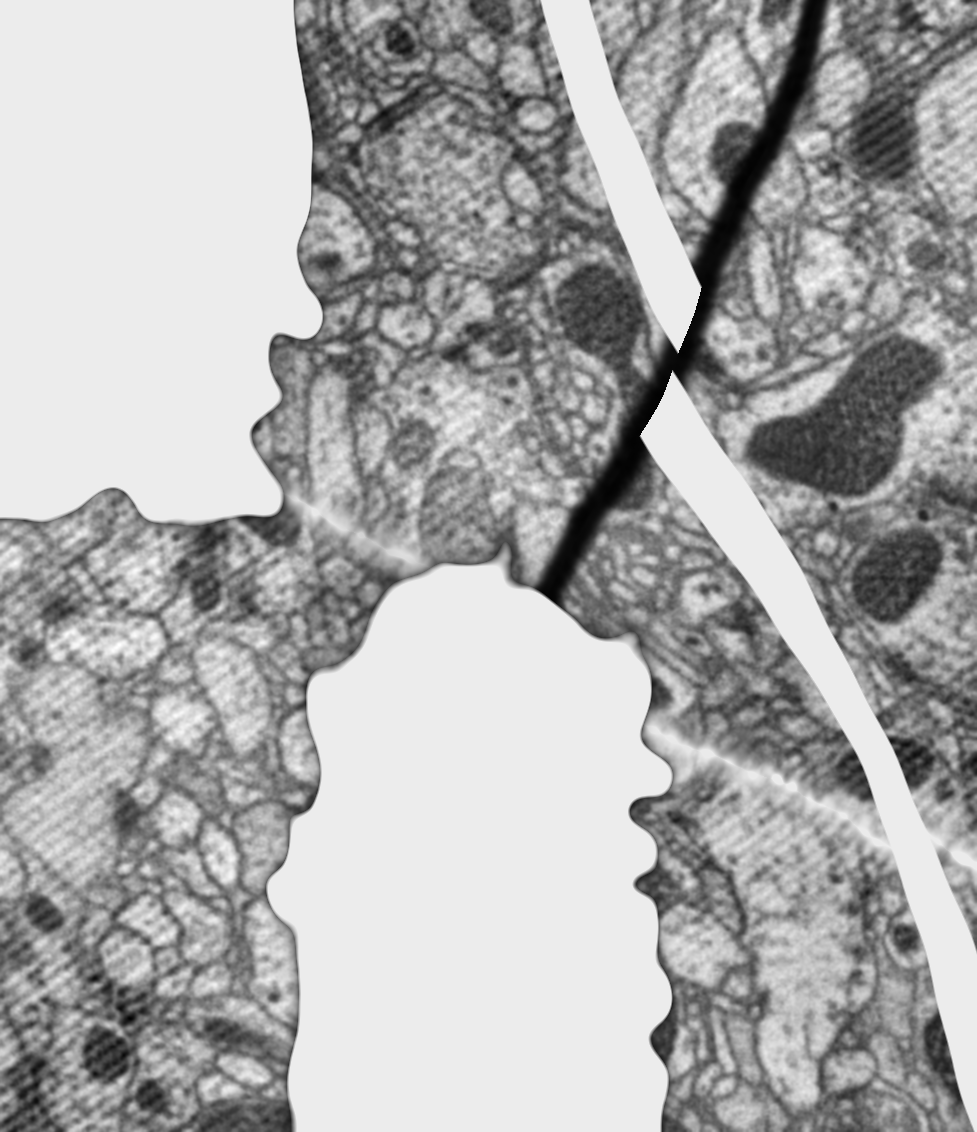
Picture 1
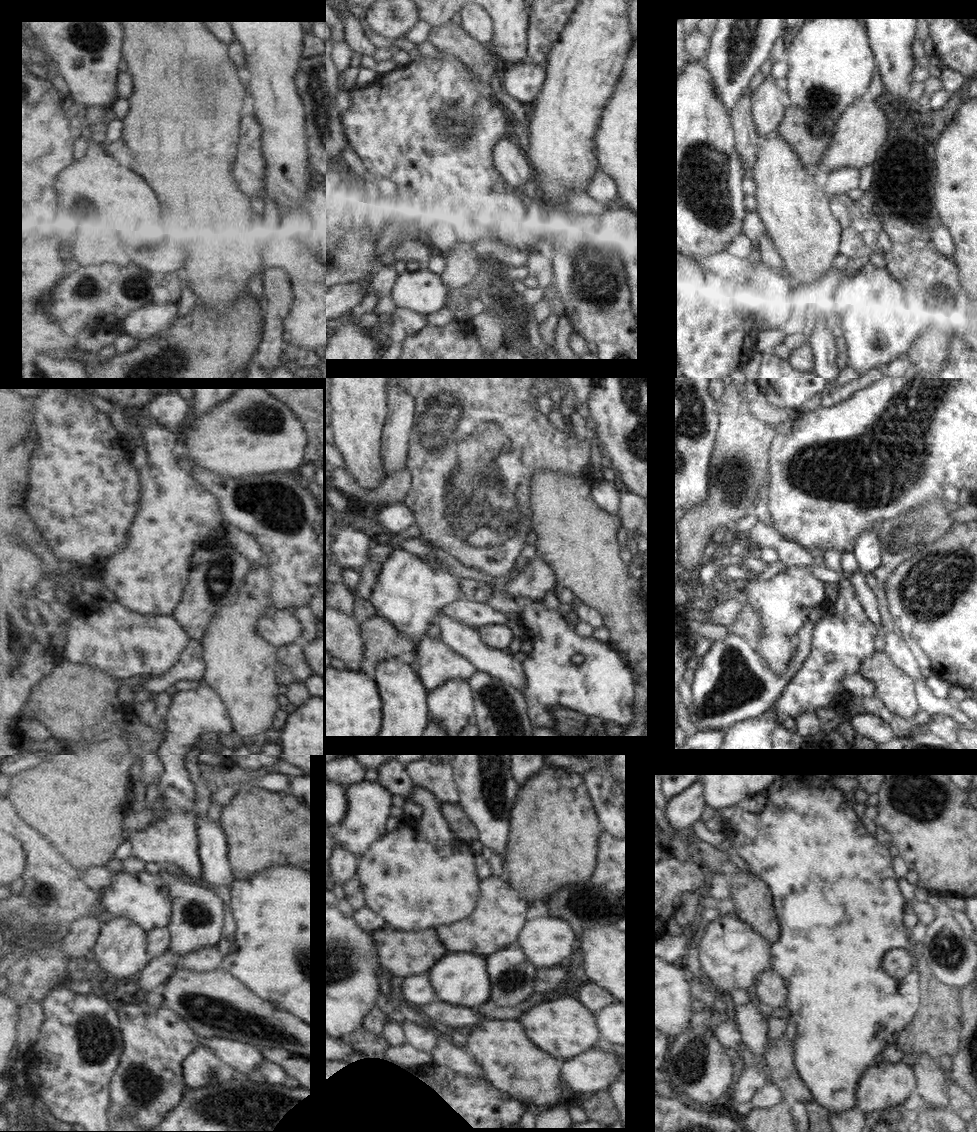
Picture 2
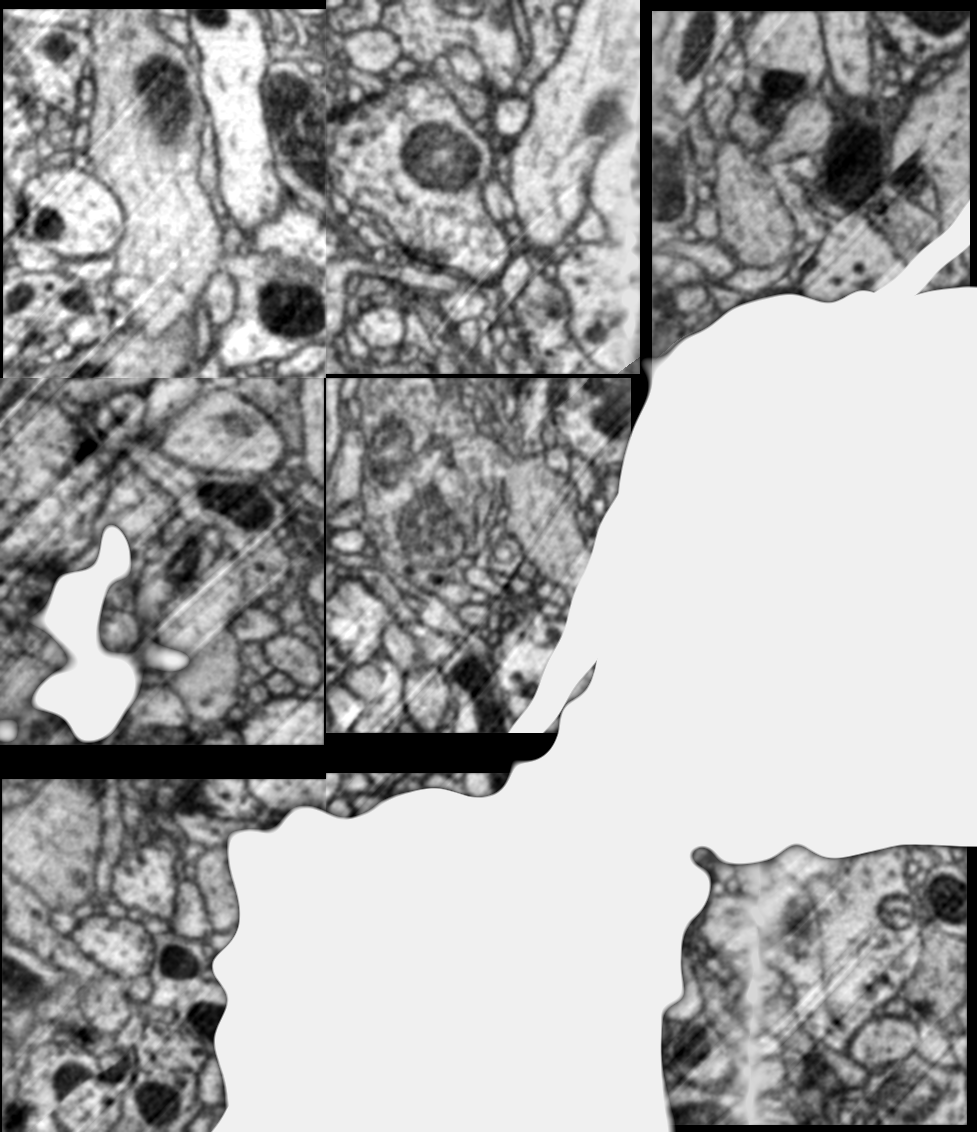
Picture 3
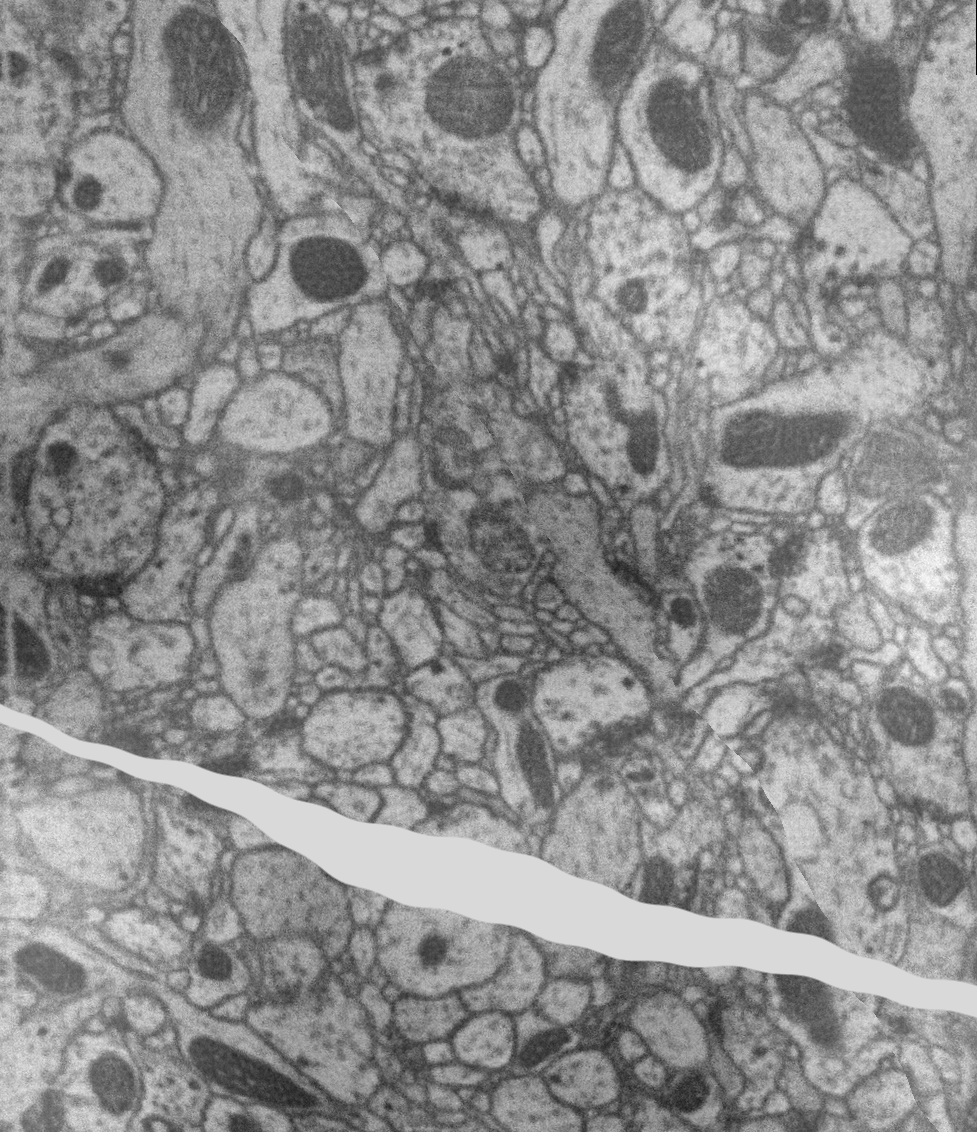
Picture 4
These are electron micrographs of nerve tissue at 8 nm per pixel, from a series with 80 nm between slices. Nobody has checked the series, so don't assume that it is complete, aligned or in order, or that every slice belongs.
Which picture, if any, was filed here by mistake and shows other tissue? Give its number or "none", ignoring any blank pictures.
none

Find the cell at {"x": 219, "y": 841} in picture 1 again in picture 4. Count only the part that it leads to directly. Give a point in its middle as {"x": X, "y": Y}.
{"x": 223, "y": 924}

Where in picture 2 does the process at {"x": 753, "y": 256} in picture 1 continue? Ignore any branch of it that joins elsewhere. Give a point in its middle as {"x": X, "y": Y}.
{"x": 822, "y": 341}

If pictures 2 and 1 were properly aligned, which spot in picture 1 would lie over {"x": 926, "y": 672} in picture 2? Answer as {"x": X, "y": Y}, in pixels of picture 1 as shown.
{"x": 886, "y": 663}

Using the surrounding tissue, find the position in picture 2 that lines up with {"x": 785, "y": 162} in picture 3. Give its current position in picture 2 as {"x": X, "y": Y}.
{"x": 832, "y": 173}

